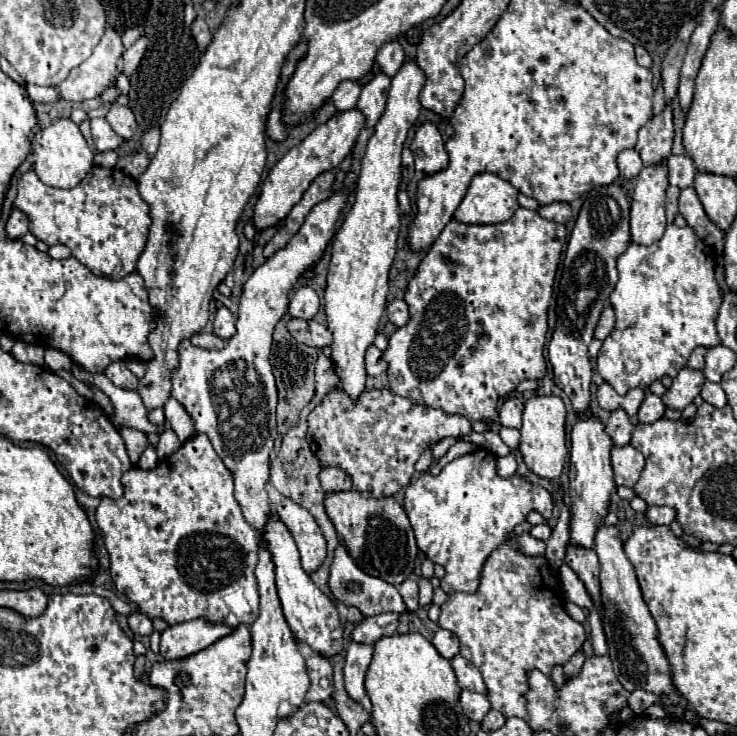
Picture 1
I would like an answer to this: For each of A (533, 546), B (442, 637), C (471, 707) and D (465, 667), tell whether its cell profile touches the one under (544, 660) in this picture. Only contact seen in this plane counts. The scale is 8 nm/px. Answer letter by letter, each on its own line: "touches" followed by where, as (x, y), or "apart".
A: touches (528, 555)
B: touches (454, 635)
C: touches (489, 701)
D: touches (478, 671)

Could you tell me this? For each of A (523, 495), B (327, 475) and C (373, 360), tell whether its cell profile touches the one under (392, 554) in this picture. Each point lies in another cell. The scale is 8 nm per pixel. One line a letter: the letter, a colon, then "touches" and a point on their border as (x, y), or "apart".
A: touches (410, 525)
B: touches (339, 491)
C: apart

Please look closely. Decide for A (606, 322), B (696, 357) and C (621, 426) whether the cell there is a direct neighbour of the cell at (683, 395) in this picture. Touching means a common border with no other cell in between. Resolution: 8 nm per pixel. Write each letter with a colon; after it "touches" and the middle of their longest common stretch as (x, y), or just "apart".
A: apart
B: touches (694, 369)
C: apart

